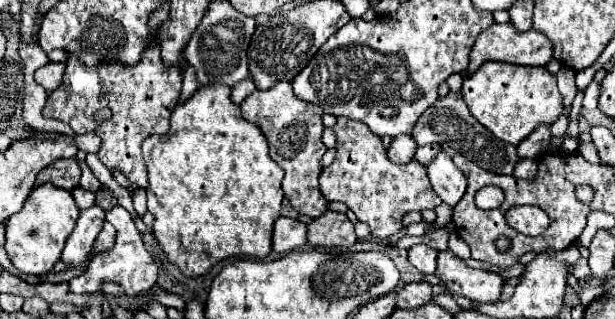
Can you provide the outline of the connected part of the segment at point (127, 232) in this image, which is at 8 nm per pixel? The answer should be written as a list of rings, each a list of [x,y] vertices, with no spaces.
[[[115,205],[111,211],[107,211],[107,221],[117,229],[117,239],[115,239],[113,249],[97,253],[91,259],[85,273],[79,275],[79,277],[74,277],[68,282],[70,291],[76,294],[97,293],[97,291],[102,291],[103,285],[107,281],[117,283],[127,295],[137,295],[137,293],[153,289],[155,283],[157,283],[159,267],[157,267],[153,255],[147,251],[147,247],[145,247],[145,243],[141,239],[141,233],[137,231],[129,211],[125,211],[121,205]]]

